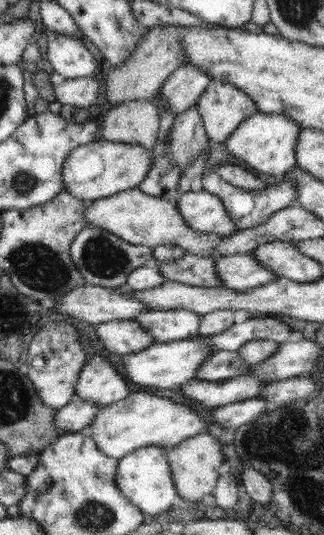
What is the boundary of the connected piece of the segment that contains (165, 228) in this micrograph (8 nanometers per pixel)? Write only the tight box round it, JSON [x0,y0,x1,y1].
[84,189,224,258]

